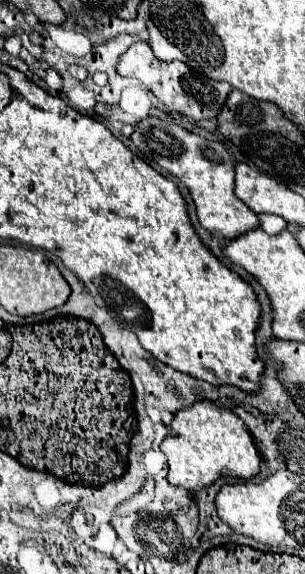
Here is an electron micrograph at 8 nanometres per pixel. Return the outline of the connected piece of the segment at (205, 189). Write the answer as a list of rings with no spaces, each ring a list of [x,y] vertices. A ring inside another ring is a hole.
[[[145,117],[143,121],[139,121],[129,139],[135,143],[141,155],[155,161],[159,167],[163,167],[169,175],[177,177],[189,189],[201,227],[205,227],[211,233],[221,233],[227,239],[233,239],[241,233],[259,227],[257,215],[233,193],[235,163],[219,141],[205,139],[197,133],[187,131],[181,125],[155,117]]]

